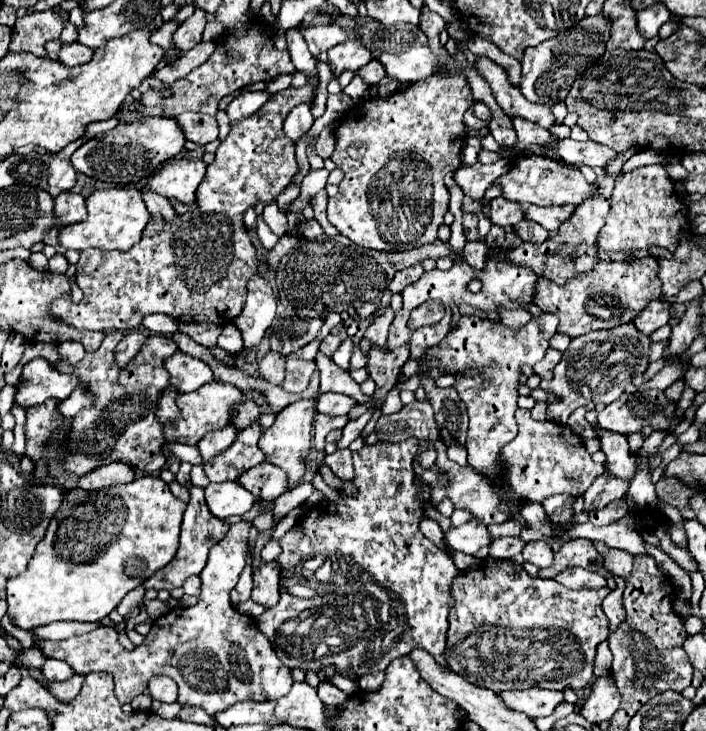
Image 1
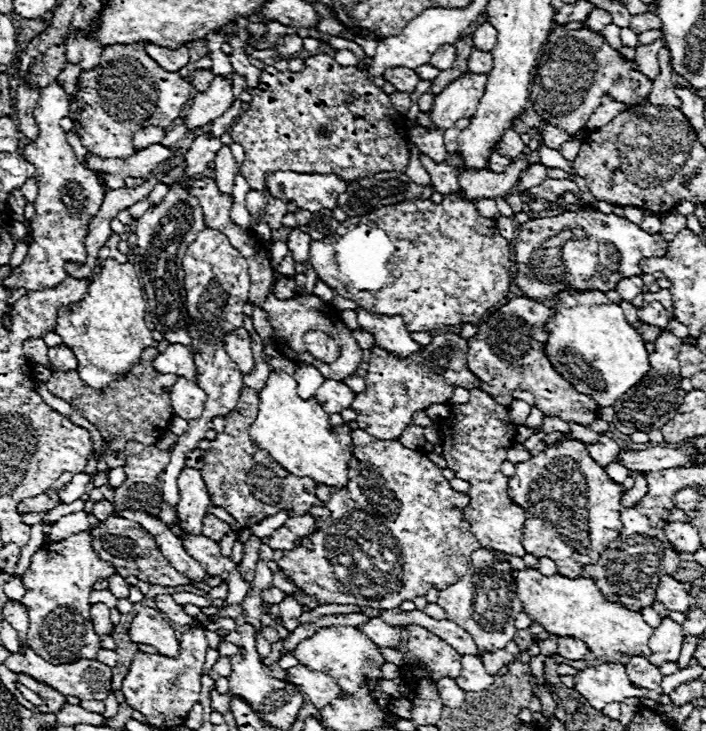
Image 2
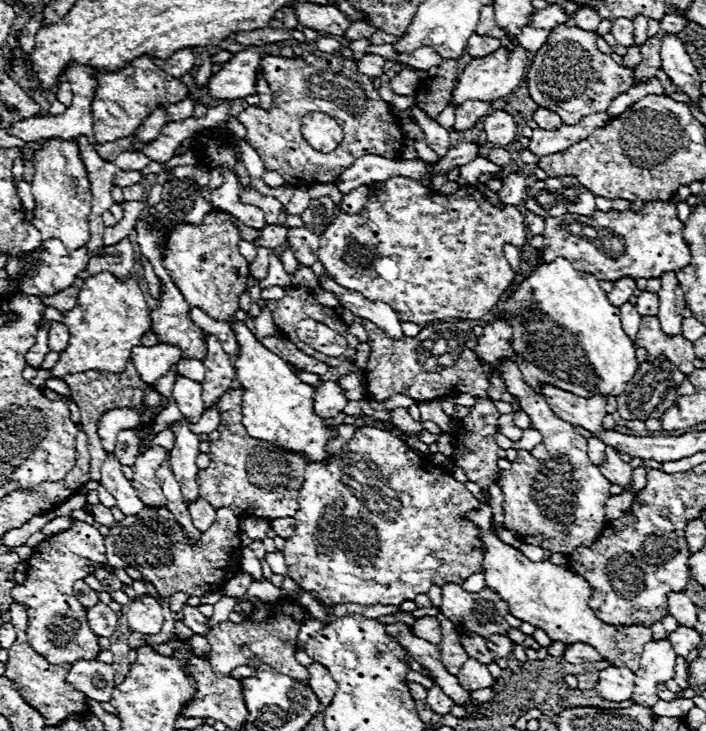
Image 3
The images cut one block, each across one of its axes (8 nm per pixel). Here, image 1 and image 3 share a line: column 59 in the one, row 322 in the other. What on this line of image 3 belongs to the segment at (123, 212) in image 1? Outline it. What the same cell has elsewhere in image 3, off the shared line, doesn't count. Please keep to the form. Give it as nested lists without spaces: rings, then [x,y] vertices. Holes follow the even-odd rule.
[[[234,322],[236,338],[240,340],[240,354],[234,362],[236,376],[244,388],[242,414],[248,436],[256,440],[268,440],[272,446],[302,454],[308,462],[328,462],[330,454],[326,452],[328,440],[338,434],[336,428],[328,428],[326,420],[314,412],[314,386],[304,384],[296,378],[292,366],[264,348],[254,334],[240,322]]]

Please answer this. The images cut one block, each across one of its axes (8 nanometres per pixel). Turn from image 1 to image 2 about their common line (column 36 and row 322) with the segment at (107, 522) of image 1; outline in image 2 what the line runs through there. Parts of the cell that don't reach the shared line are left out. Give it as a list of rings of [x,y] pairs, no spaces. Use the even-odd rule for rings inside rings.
[[[562,290],[552,298],[554,316],[544,324],[548,332],[544,350],[556,372],[580,394],[592,396],[600,406],[612,406],[628,388],[640,382],[650,362],[644,340],[626,322],[620,304],[596,304],[594,296],[606,294],[600,290]]]

